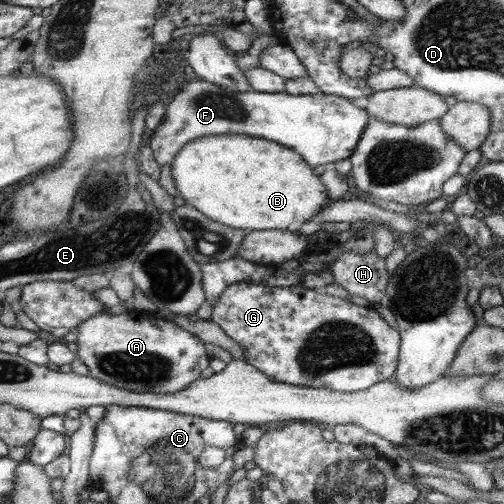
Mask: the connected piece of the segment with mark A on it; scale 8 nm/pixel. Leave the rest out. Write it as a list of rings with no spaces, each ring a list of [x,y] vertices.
[[[132,308],[111,315],[105,311],[87,318],[74,329],[78,356],[86,364],[89,375],[134,392],[175,393],[198,381],[211,356],[199,335],[167,320],[159,313]]]

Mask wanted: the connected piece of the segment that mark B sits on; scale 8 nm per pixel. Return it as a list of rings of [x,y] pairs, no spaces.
[[[220,134],[189,142],[171,164],[172,178],[185,202],[224,226],[245,231],[294,229],[329,203],[327,187],[303,155],[254,134]]]

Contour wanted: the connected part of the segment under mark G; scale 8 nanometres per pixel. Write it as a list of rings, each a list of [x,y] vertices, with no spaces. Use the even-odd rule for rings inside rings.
[[[239,282],[228,286],[212,307],[210,320],[217,322],[232,340],[243,346],[243,359],[280,382],[354,393],[394,378],[398,368],[402,335],[389,326],[372,305],[360,306],[348,299],[321,294],[301,284],[271,287]]]

